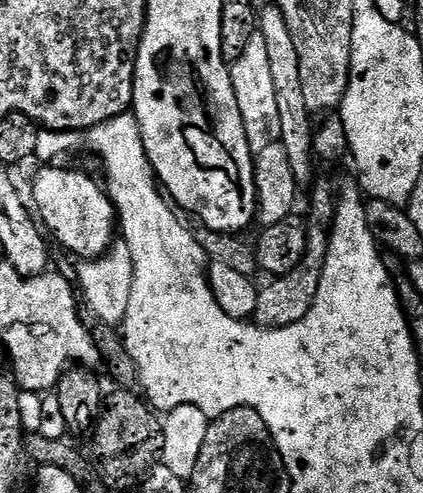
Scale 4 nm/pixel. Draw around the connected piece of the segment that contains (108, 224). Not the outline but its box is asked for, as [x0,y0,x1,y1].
[33,166,115,258]

